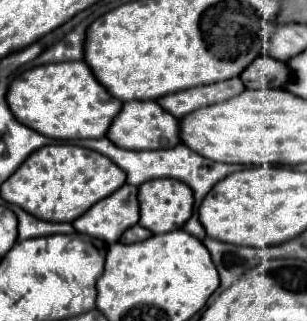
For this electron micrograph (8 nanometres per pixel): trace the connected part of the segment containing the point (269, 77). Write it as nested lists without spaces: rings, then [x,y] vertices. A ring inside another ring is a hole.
[[[261,55],[241,73],[241,79],[247,89],[265,89],[265,87],[281,89],[289,83],[289,77],[291,77],[291,71],[287,63],[275,61],[267,55]]]

